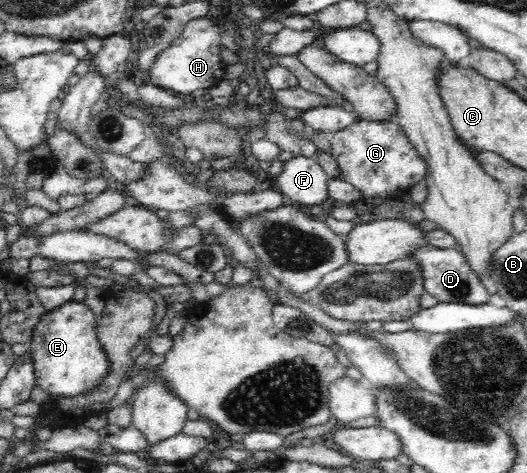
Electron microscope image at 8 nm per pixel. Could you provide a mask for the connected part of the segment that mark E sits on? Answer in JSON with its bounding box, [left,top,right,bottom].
[30,301,111,397]

